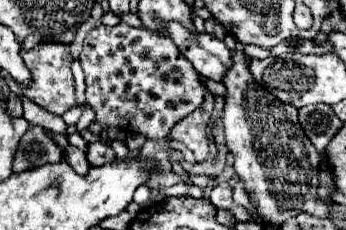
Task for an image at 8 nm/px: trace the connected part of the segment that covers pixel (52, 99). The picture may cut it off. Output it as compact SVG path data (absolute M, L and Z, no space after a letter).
M43 44L43 46L37 46L33 50L21 50L21 58L25 60L25 64L33 76L33 84L29 88L23 88L23 94L27 98L31 98L41 108L45 108L53 114L59 114L59 116L63 112L67 112L69 108L77 106L75 80L71 74L71 60L73 58L69 54L69 46L65 46L65 44Z

